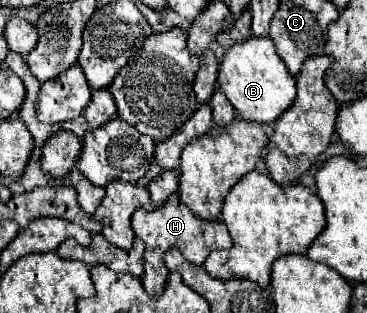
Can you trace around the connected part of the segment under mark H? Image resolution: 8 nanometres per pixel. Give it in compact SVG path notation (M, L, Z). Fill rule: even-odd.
M169 197L161 207L153 209L153 211L145 211L145 209L137 209L131 217L133 223L133 231L135 235L145 243L145 253L143 253L143 267L145 273L141 277L143 287L149 295L161 295L165 281L167 281L167 267L163 261L163 253L171 247L177 247L185 259L189 259L195 265L203 265L207 259L207 253L215 251L215 249L231 249L233 241L229 237L229 231L225 227L225 223L221 219L215 221L205 221L199 215L195 215L187 205L183 205L181 201L173 201L173 197Z

